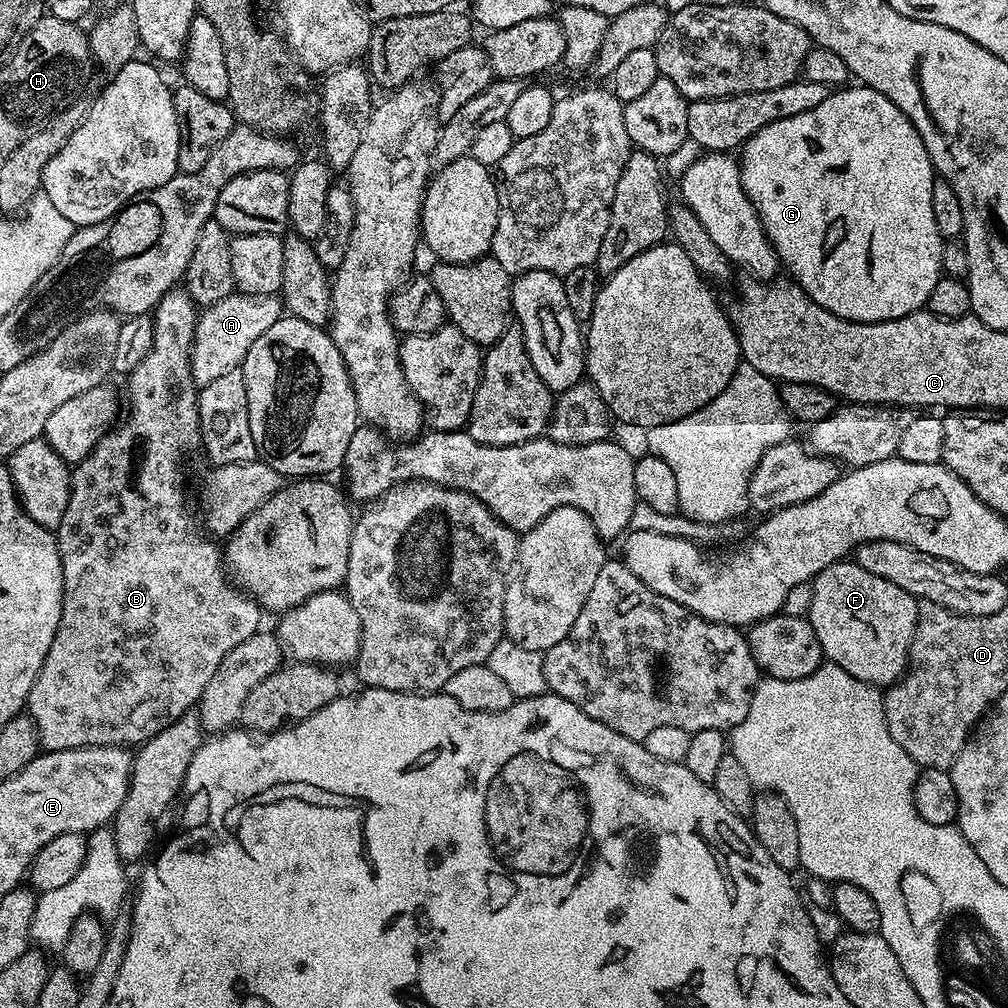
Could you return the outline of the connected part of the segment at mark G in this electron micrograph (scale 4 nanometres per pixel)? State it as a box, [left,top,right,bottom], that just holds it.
[738,86,945,324]

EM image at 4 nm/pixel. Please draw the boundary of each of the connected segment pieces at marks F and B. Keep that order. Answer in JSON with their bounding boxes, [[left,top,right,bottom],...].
[[806,558,920,690],[26,290,262,752]]

